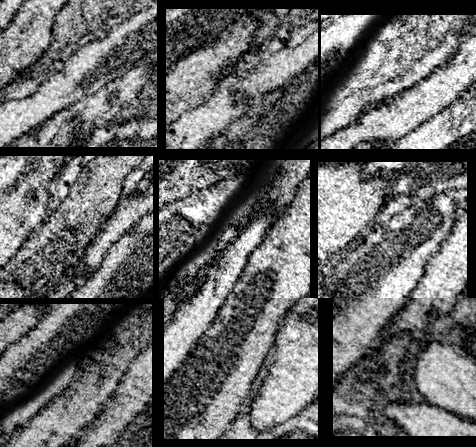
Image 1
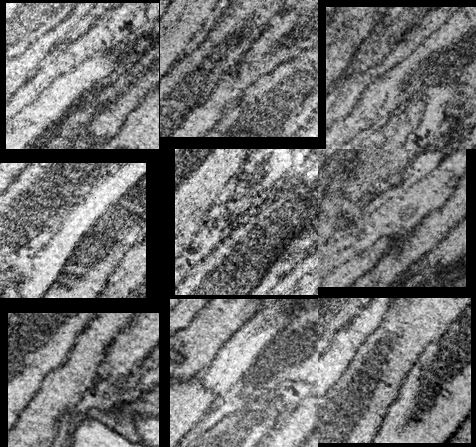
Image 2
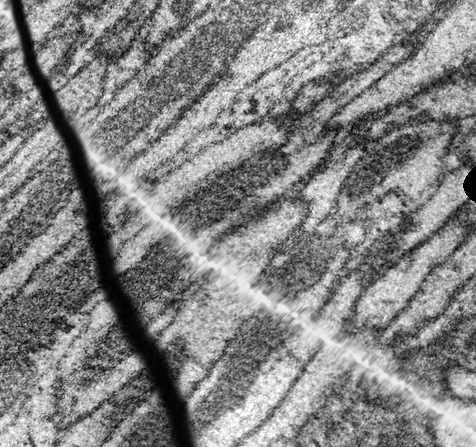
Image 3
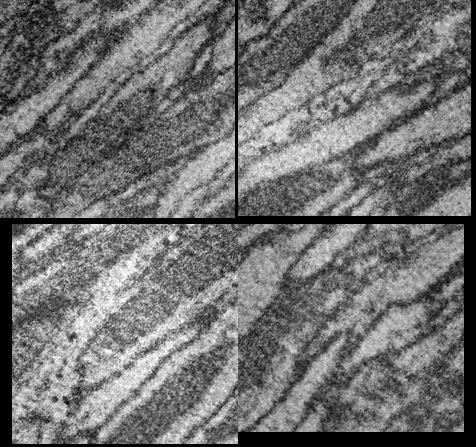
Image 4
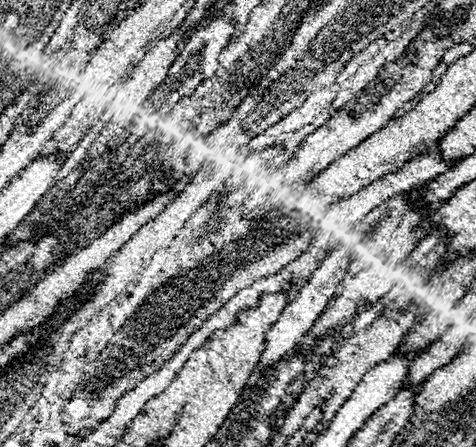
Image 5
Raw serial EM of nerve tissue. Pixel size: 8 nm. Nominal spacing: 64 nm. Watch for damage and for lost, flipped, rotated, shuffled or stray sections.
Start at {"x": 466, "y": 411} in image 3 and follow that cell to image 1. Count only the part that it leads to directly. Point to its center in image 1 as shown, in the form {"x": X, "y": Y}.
{"x": 444, "y": 375}

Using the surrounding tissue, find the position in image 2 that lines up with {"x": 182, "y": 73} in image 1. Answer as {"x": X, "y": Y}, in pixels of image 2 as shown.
{"x": 450, "y": 93}

